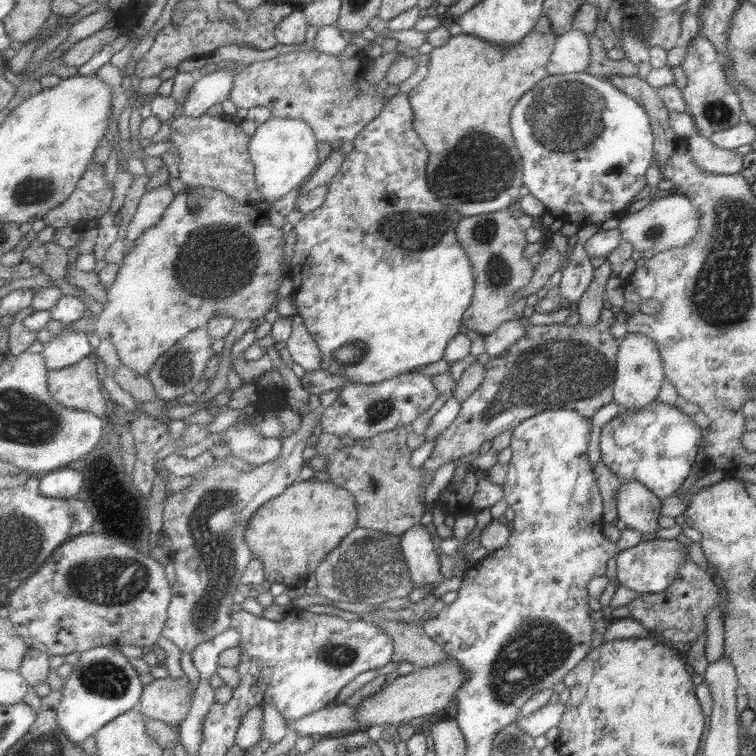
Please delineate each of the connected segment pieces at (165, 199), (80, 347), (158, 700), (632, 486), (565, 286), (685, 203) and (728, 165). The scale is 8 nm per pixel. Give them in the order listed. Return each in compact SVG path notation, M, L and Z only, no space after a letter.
M169 184L156 190L150 189L150 192L143 195L137 213L128 228L129 233L125 240L126 254L136 246L137 241L142 239L148 230L151 230L150 228L158 225L158 222L164 218L166 210L176 200L176 196L176 192Z
M63 330L47 343L43 352L51 371L78 364L86 357L95 354L96 343L86 331Z
M188 675L184 678L156 679L145 688L139 709L148 719L164 720L182 726L192 711L197 689L190 687Z
M628 480L622 482L619 486L617 497L617 516L628 527L628 531L638 531L642 533L642 541L654 541L658 539L656 531L658 531L658 520L662 516L662 500L655 496L648 488L638 480Z
M601 224L582 225L578 232L578 240L570 255L570 263L562 268L562 277L559 283L560 292L565 300L579 302L581 297L593 282L595 268L590 263L589 253L585 243L601 229Z
M672 194L653 200L641 210L620 217L619 230L622 239L632 243L633 250L643 253L653 250L654 253L664 252L670 248L684 248L696 237L700 229L700 211L694 207L694 203L684 194Z
M698 133L686 138L686 146L692 160L712 174L740 174L742 156L735 150L718 148L712 140Z

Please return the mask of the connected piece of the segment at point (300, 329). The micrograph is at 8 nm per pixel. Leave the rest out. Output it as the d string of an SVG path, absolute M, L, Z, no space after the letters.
M298 312L294 316L294 334L287 343L295 362L307 371L324 368L324 352L310 332L305 318Z

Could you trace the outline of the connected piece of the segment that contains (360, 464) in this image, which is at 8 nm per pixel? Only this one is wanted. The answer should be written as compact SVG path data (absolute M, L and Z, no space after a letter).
M403 426L384 432L379 436L374 436L368 440L358 440L354 446L346 446L340 436L325 433L319 438L316 446L318 456L327 459L328 473L332 483L338 484L350 490L357 498L357 504L360 510L360 527L384 531L393 535L402 536L416 525L421 525L420 520L424 518L426 510L425 491L430 484L428 474L423 468L413 468L410 461L412 460L412 450L408 446L408 434L410 426Z

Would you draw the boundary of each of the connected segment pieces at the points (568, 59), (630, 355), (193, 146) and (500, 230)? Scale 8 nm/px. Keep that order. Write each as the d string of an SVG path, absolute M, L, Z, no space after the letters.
M582 30L557 36L549 60L550 75L565 75L586 71L590 64L590 42Z
M628 332L619 341L616 362L616 380L613 386L613 401L625 408L645 408L657 399L660 386L666 380L664 362L658 344L640 332Z
M206 115L200 118L186 116L174 118L169 123L174 141L182 158L179 162L180 178L192 188L218 188L240 202L264 199L258 184L258 168L250 152L254 136L247 134L242 122L229 116Z
M509 209L464 217L457 236L468 250L477 276L477 291L473 306L466 313L465 326L485 336L496 332L505 322L524 317L528 306L524 289L530 285L534 266L526 256L529 234L522 228L519 218Z

